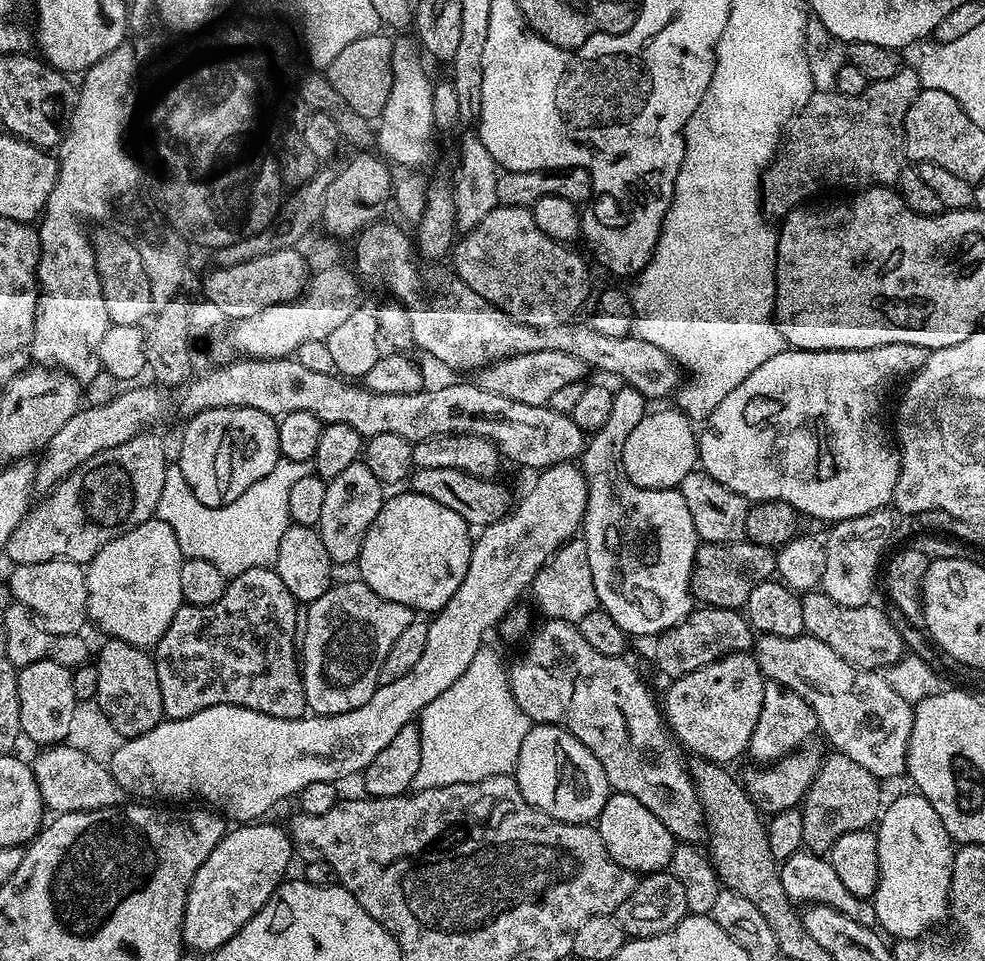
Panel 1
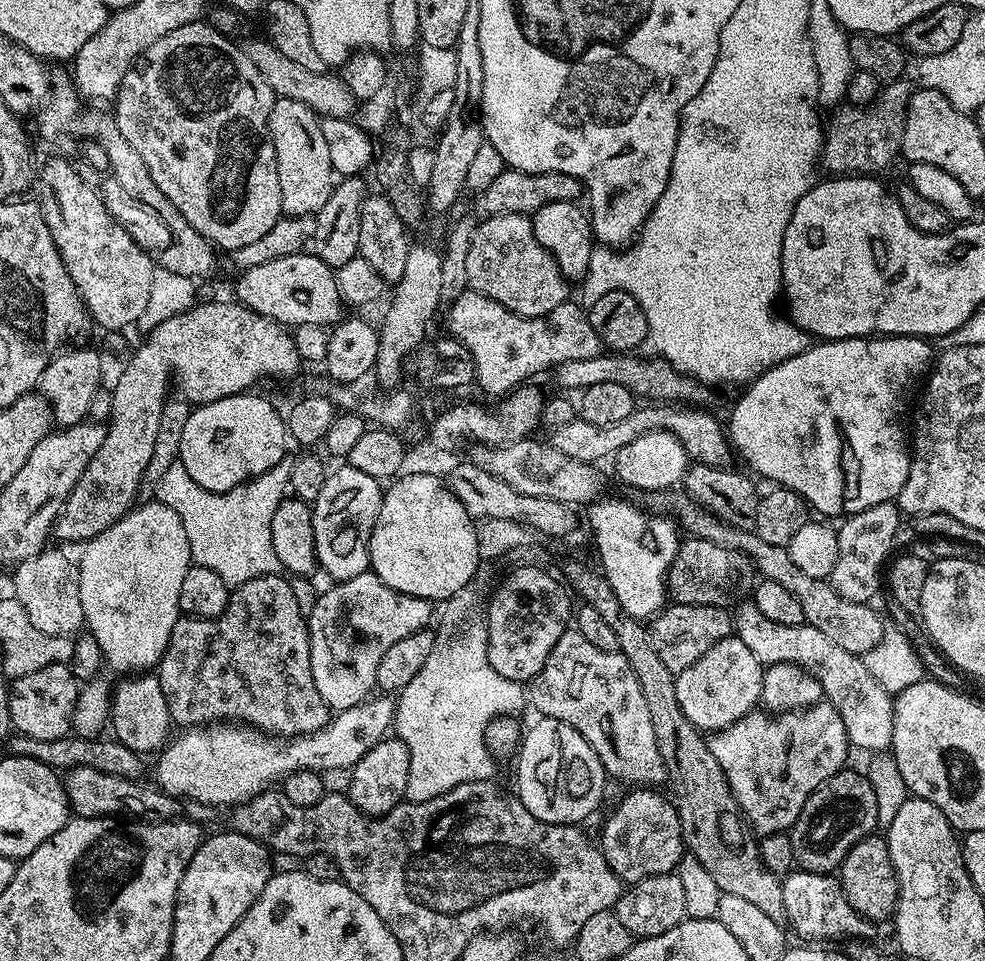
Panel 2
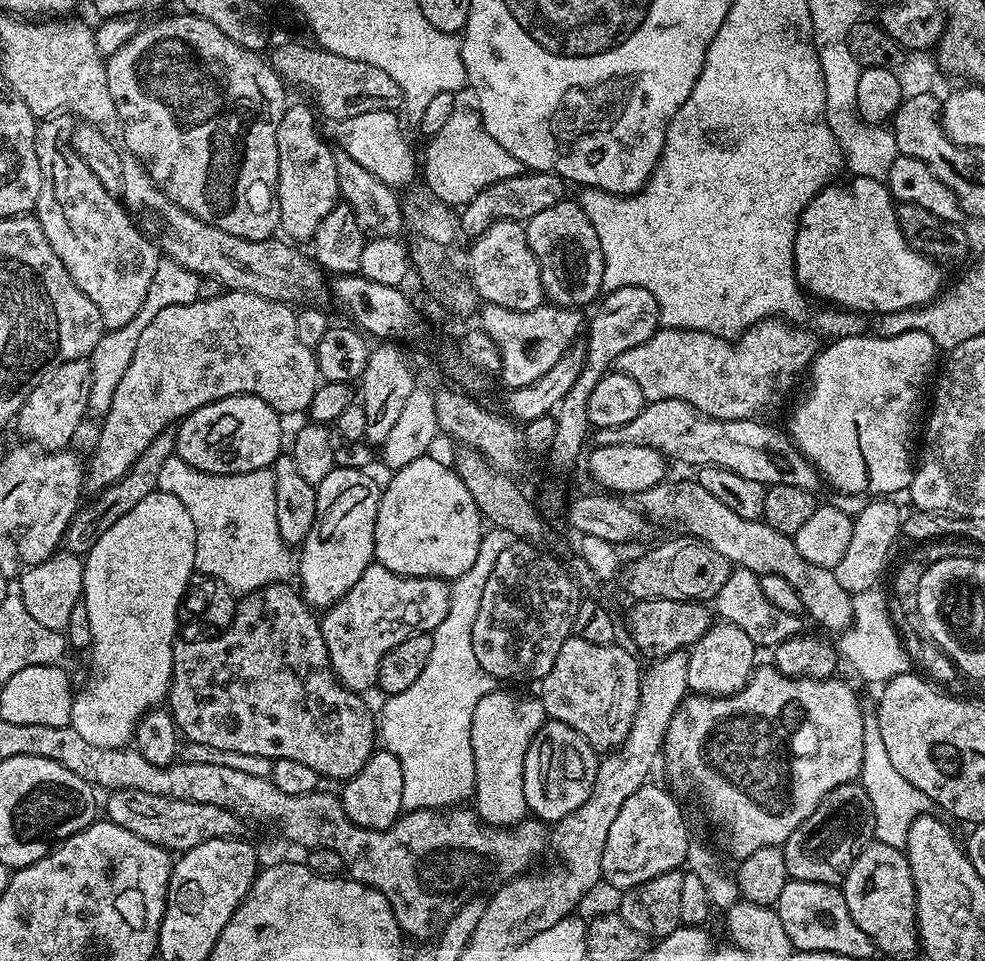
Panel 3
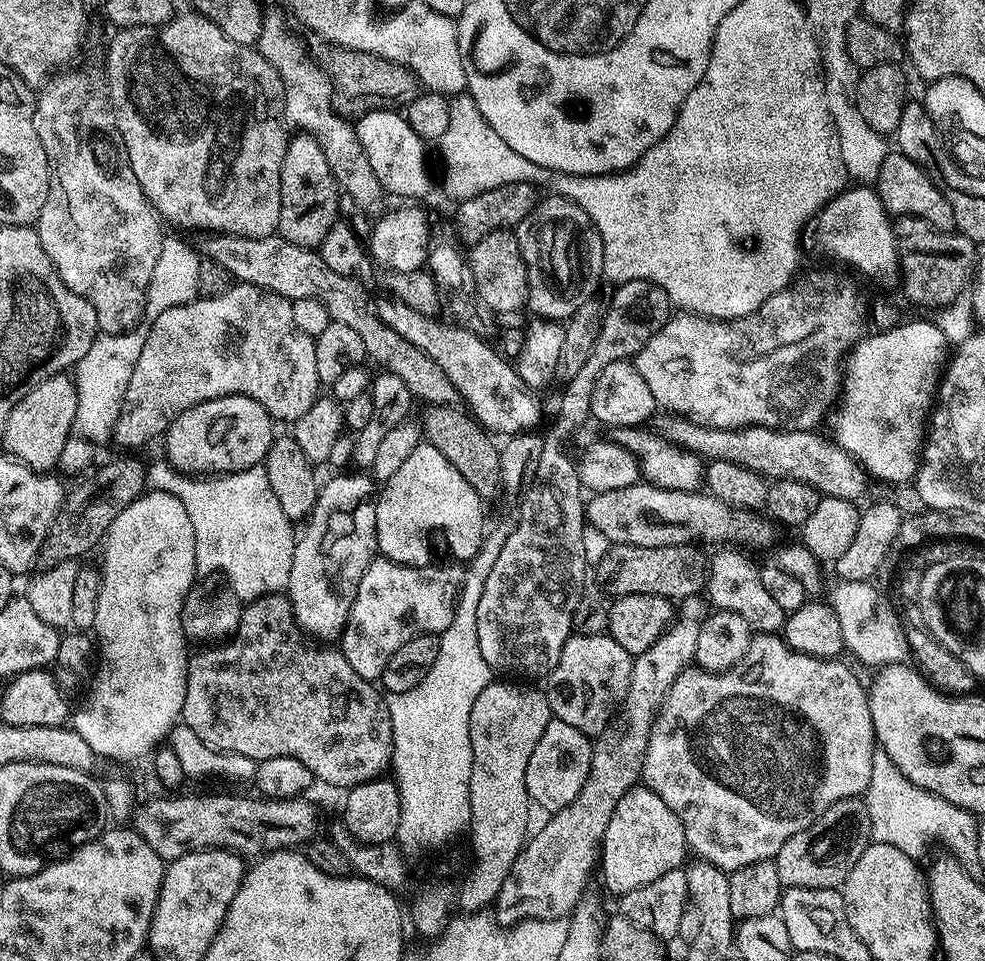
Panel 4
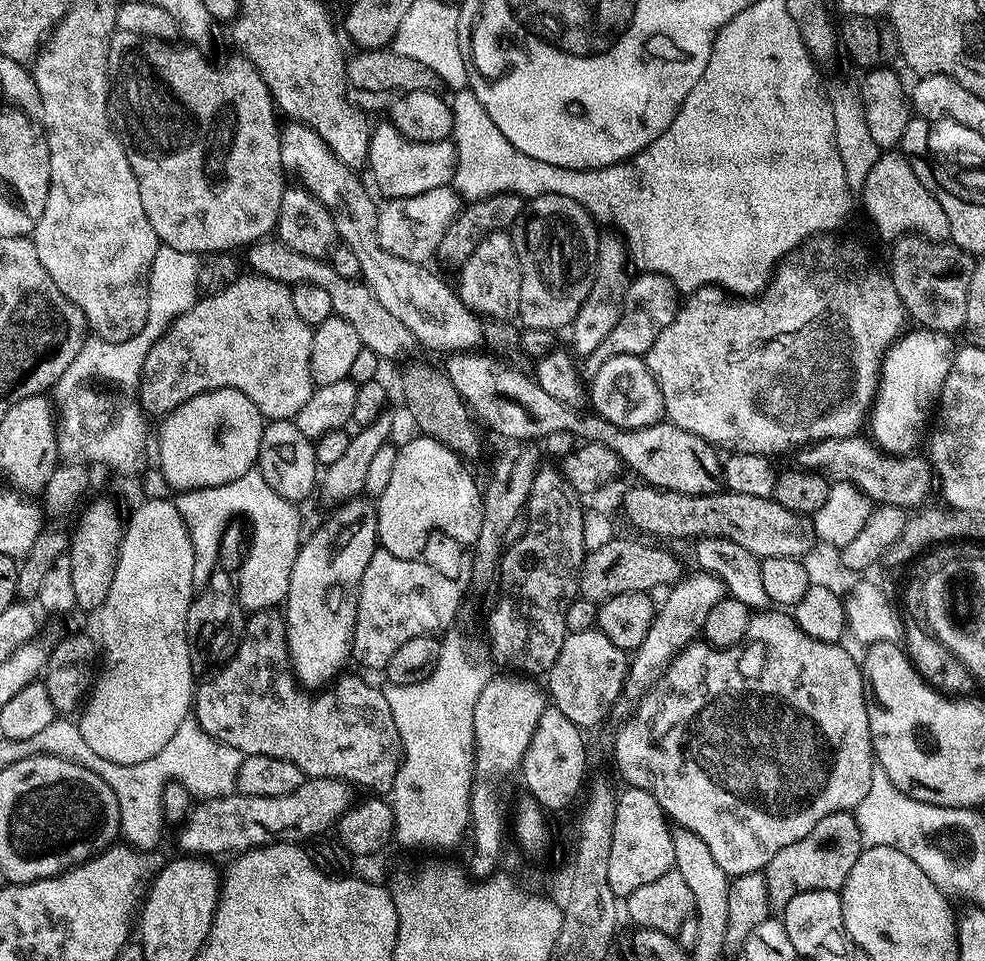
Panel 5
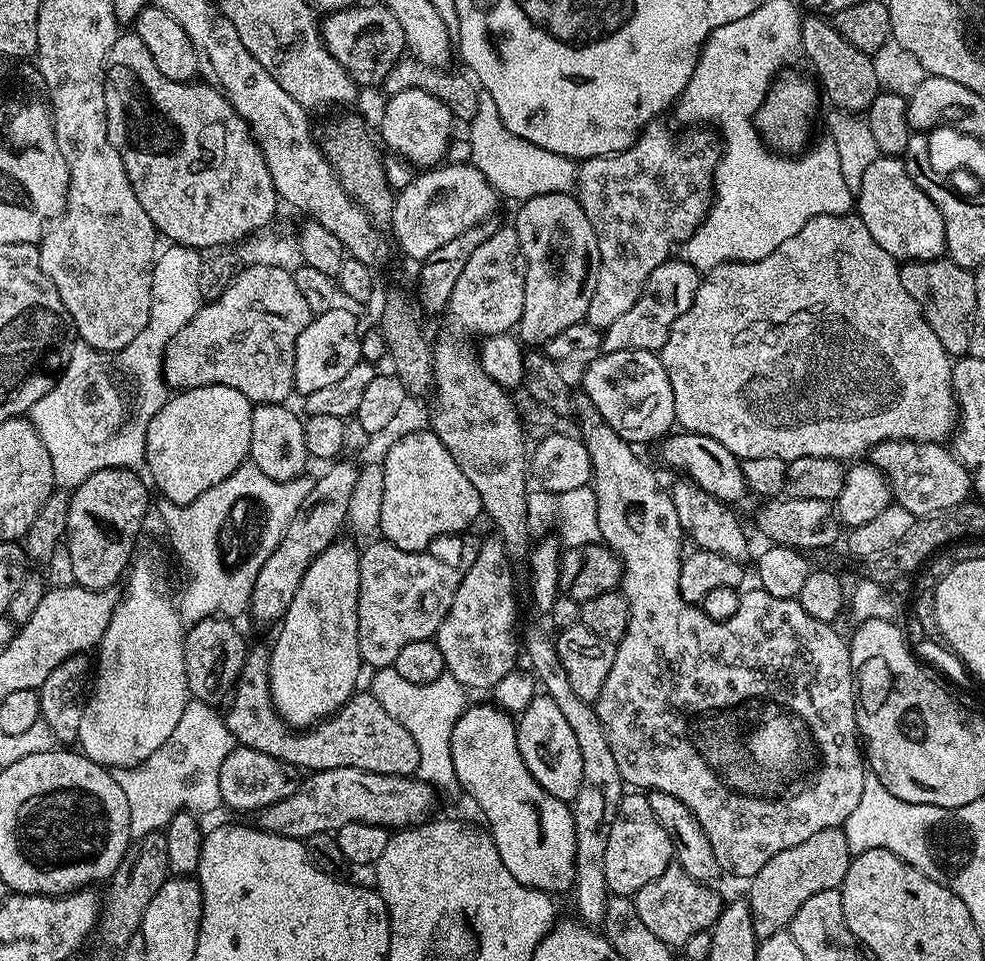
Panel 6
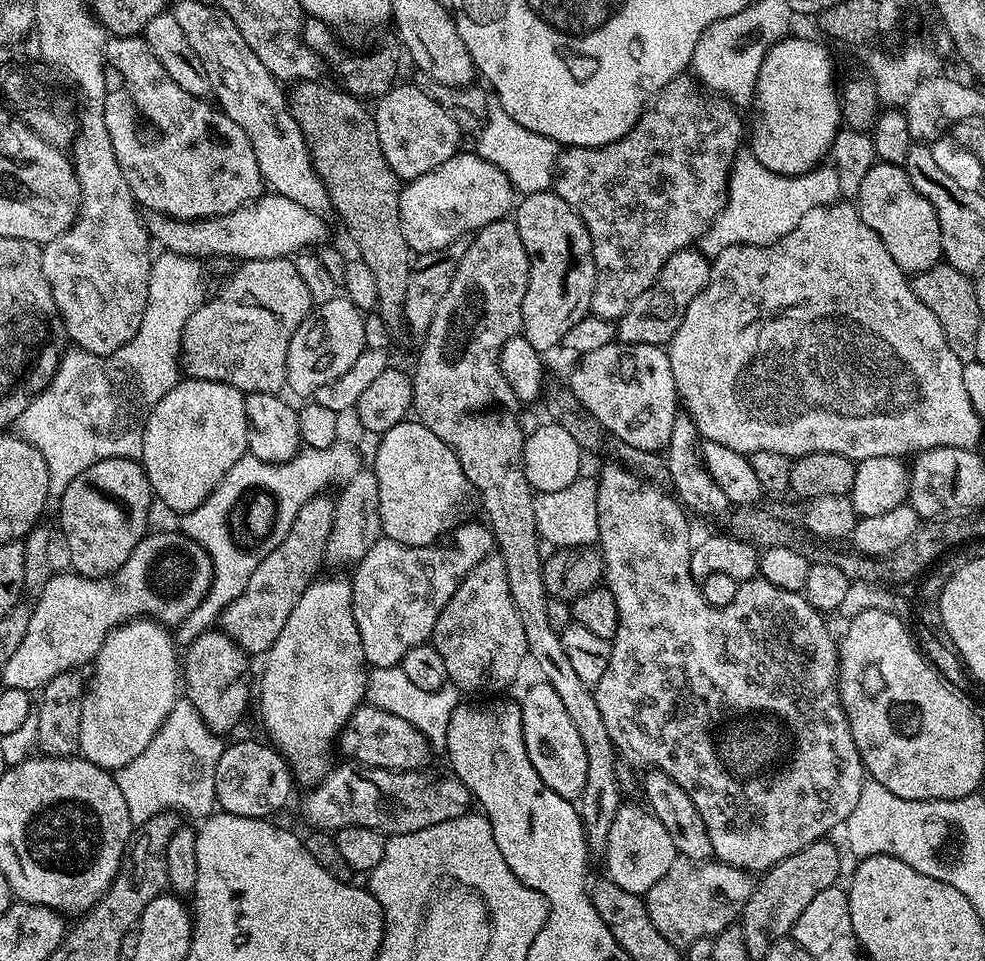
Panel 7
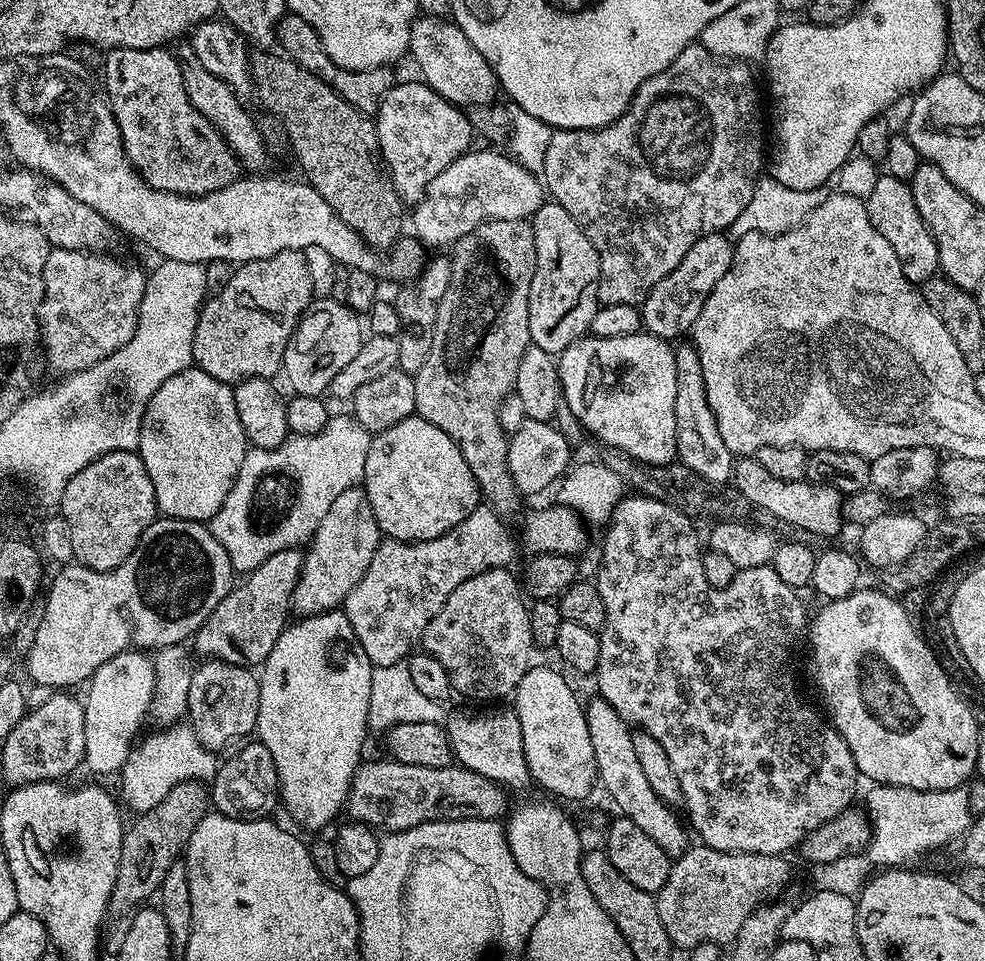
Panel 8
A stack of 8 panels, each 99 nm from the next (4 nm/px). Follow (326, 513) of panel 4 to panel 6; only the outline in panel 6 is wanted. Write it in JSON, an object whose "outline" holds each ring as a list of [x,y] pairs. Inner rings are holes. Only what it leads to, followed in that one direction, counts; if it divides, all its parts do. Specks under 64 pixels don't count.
{"outline":[[[337,539],[336,543],[331,544],[326,550],[322,550],[322,554],[314,560],[314,562],[306,570],[306,574],[302,578],[302,582],[298,586],[298,594],[294,594],[294,598],[290,602],[290,606],[286,610],[284,619],[279,621],[278,629],[280,633],[276,636],[276,645],[273,643],[270,648],[268,657],[268,673],[270,674],[270,694],[272,701],[276,707],[276,715],[293,730],[308,730],[333,716],[347,700],[352,699],[357,691],[356,683],[360,680],[360,668],[362,669],[362,661],[360,659],[360,651],[358,650],[358,634],[360,627],[358,626],[358,590],[360,589],[360,553],[359,547],[355,548],[351,544],[351,539]]]}

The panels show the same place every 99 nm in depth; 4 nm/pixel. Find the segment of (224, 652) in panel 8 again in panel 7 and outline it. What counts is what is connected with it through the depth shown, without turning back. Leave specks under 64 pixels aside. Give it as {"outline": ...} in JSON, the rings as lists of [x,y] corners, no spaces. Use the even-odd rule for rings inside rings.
{"outline":[[[331,495],[316,496],[294,518],[294,526],[282,538],[282,542],[262,562],[258,562],[258,570],[250,574],[248,589],[238,598],[230,602],[220,614],[219,631],[224,632],[249,654],[266,654],[282,634],[282,626],[286,626],[286,618],[294,606],[298,606],[298,598],[313,584],[314,578],[321,575],[320,567],[325,567],[326,542],[330,538],[330,530],[334,530],[335,499]]]}

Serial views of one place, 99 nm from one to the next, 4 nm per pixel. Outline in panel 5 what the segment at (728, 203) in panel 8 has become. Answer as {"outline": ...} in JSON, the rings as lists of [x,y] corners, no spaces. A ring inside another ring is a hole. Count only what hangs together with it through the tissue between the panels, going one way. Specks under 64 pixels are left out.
{"outline":[[[606,234],[600,236],[594,282],[590,286],[590,294],[586,294],[586,302],[582,302],[578,314],[572,319],[570,325],[573,348],[571,351],[580,358],[589,356],[605,340],[606,334],[610,334],[610,330],[614,330],[614,326],[618,326],[620,310],[630,283],[630,275],[628,276],[630,252],[625,241],[619,235],[616,236],[606,236]]]}

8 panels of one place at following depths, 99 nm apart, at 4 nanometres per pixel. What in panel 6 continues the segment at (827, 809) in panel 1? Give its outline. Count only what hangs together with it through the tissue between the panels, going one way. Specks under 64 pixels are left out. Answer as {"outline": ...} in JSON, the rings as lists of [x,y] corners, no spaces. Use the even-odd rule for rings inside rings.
{"outline":[[[843,827],[818,830],[818,834],[806,838],[806,842],[798,842],[798,846],[790,846],[790,850],[774,854],[774,858],[770,858],[770,862],[766,862],[766,866],[747,881],[746,899],[757,941],[785,931],[794,914],[802,910],[802,902],[806,902],[806,898],[814,898],[814,894],[822,894],[822,890],[839,888],[846,878],[846,870],[852,865],[853,855]]]}

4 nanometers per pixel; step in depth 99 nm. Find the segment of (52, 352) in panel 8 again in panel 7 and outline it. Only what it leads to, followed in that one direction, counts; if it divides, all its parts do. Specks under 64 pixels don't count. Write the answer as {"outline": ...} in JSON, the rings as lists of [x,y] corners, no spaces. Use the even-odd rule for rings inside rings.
{"outline":[[[92,136],[82,139],[70,148],[70,159],[76,177],[80,180],[80,215],[69,232],[43,245],[42,274],[46,274],[46,282],[50,282],[56,309],[64,319],[69,341],[79,351],[108,356],[114,350],[126,346],[126,342],[138,334],[138,326],[142,326],[154,259],[153,253],[148,253],[150,233],[145,221],[140,221],[141,213],[118,166],[118,158],[114,158],[114,146],[109,140],[95,140]]]}

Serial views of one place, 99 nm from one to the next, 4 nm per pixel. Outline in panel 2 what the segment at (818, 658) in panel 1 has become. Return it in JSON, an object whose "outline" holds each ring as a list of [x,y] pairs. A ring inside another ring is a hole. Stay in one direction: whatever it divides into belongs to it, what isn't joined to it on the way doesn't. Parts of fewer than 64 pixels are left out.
{"outline":[[[751,602],[737,603],[734,608],[734,634],[754,653],[754,658],[765,666],[778,662],[790,662],[805,668],[822,686],[824,700],[831,702],[842,718],[849,745],[853,749],[865,748],[868,754],[880,754],[891,749],[894,714],[893,697],[882,688],[877,678],[870,674],[863,659],[842,646],[834,646],[822,630],[802,623],[798,626],[782,626],[763,616],[758,606]]]}

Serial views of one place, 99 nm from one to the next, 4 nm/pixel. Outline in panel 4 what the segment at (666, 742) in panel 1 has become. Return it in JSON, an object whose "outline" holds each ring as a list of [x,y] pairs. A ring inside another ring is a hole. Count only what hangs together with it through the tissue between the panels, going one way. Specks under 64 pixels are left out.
{"outline":[[[607,634],[569,636],[566,646],[562,646],[558,666],[554,666],[552,673],[546,677],[546,693],[553,717],[574,726],[574,730],[582,730],[584,736],[595,738],[623,705],[624,695],[630,686],[633,659]]]}

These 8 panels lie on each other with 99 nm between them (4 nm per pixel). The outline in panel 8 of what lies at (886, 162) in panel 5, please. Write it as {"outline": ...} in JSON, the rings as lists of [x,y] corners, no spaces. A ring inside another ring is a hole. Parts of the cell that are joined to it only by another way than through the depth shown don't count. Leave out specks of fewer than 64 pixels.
{"outline":[[[881,174],[874,185],[870,198],[866,201],[870,222],[874,222],[874,230],[890,242],[894,254],[898,254],[898,262],[902,266],[902,274],[911,284],[922,286],[930,278],[940,272],[938,246],[926,226],[922,222],[922,214],[918,214],[918,206],[914,206],[914,194],[911,183],[899,180],[887,174]]]}

